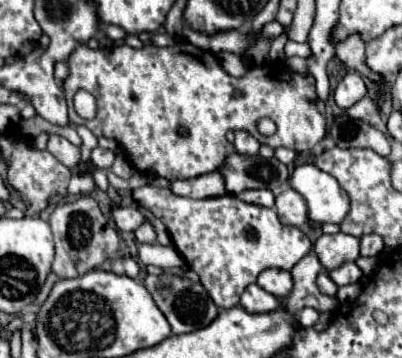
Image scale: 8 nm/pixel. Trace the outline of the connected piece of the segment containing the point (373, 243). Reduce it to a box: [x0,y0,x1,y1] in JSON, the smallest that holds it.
[360,233,384,257]

